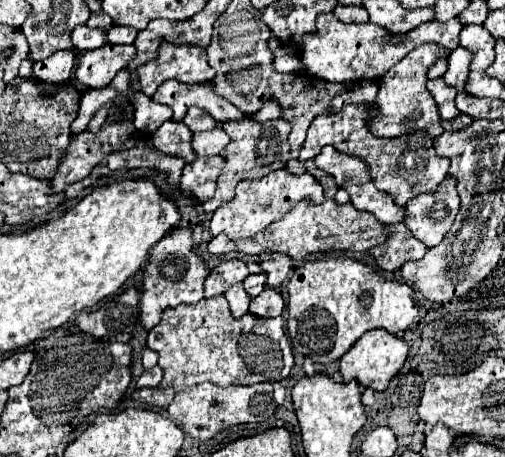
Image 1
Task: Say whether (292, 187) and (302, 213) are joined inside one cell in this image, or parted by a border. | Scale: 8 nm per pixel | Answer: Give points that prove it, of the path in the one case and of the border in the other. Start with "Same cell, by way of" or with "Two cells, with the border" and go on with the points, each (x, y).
Two cells, with the border (253, 237), (276, 219), (287, 215), (287, 212), (295, 208), (300, 201), (312, 199), (314, 203), (323, 203), (324, 199)

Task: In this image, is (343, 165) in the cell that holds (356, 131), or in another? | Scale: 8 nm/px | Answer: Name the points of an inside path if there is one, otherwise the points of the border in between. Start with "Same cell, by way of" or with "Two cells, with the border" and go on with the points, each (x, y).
Two cells, with the border (330, 145), (332, 147), (335, 147), (337, 150), (340, 150), (341, 152), (346, 152), (348, 155), (358, 156), (360, 159), (363, 159), (365, 163)

